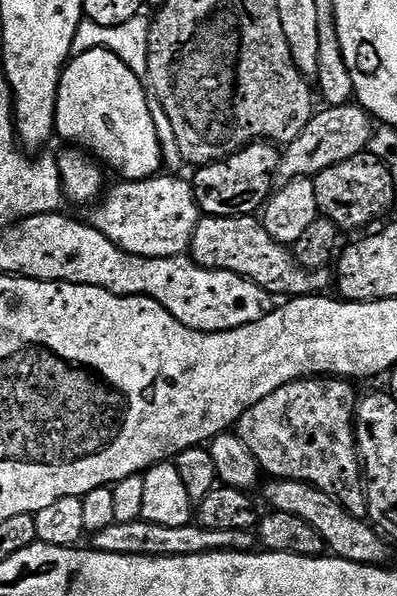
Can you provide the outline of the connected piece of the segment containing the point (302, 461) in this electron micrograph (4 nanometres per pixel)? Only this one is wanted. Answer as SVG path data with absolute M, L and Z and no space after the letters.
M318 376L316 379L292 381L279 391L271 391L267 399L259 399L255 407L248 409L237 421L235 432L240 441L255 455L258 465L270 478L286 477L315 486L331 499L335 499L347 512L362 519L368 518L369 503L363 484L361 458L357 455L355 414L359 393L348 380Z

